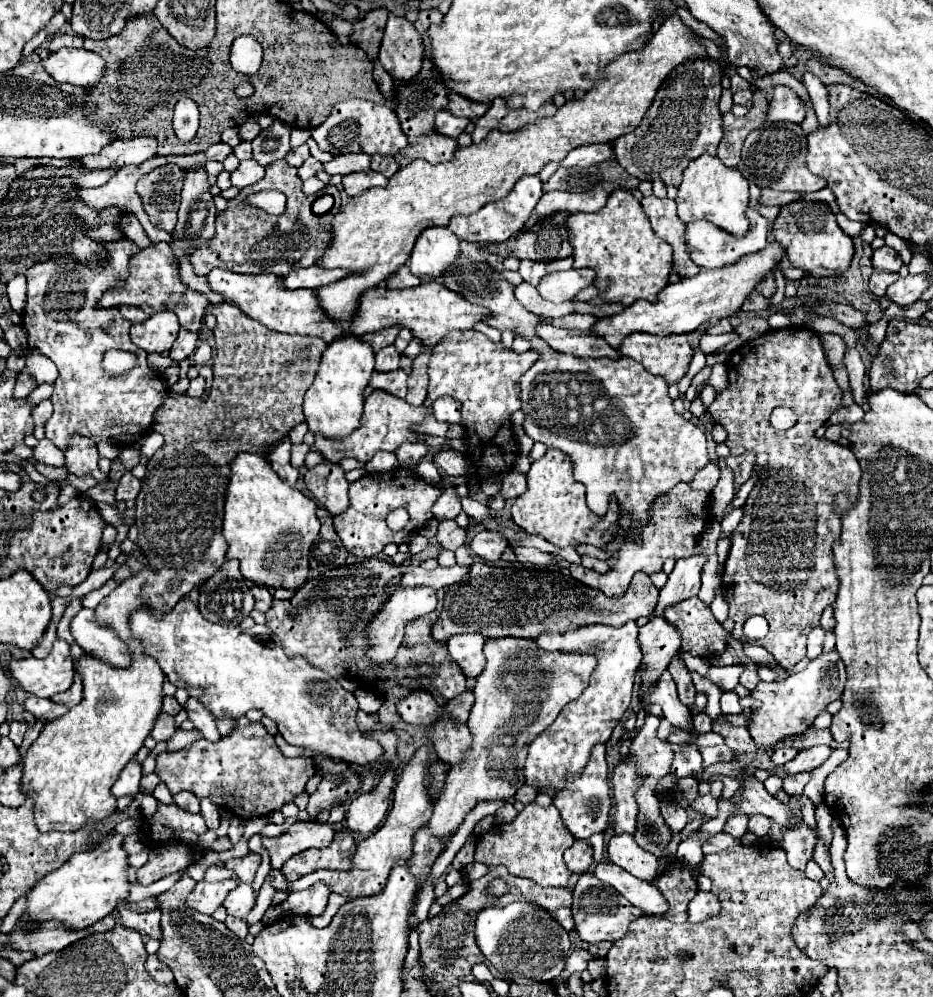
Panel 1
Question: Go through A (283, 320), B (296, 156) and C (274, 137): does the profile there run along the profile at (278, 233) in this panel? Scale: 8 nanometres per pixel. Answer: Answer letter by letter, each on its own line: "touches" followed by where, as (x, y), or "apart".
A: touches (240, 272)
B: touches (289, 164)
C: touches (274, 161)

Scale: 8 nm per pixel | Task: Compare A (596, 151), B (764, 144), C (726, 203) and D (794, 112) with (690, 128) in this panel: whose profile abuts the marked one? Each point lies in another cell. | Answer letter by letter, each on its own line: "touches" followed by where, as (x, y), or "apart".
A: touches (613, 150)
B: apart
C: touches (690, 162)
D: apart

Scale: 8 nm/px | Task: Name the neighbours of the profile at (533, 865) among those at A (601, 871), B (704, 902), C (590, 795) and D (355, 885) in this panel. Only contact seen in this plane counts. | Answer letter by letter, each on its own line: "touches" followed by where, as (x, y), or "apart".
A: apart
B: apart
C: touches (564, 822)
D: apart

